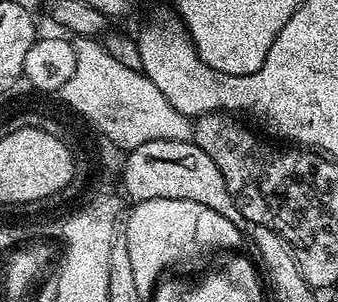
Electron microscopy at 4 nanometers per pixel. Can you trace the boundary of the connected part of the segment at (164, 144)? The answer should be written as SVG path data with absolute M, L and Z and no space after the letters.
M166 140L140 146L138 152L132 154L130 168L124 170L124 182L130 184L130 192L134 192L134 196L200 202L200 206L208 206L208 210L224 214L232 226L247 227L232 194L228 194L228 182L224 182L220 166L216 166L216 162L212 162L212 158L208 158L208 154L204 154L204 150L190 140Z

